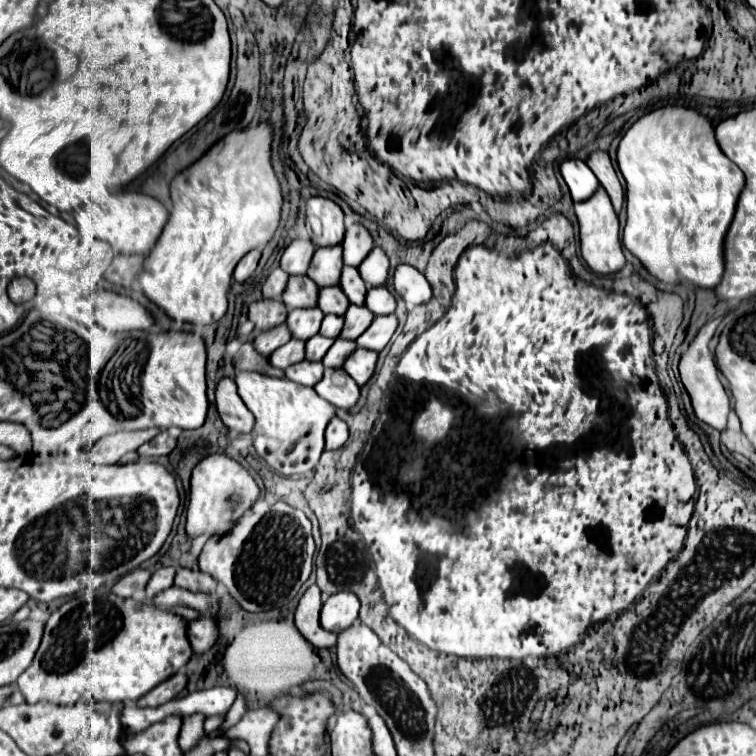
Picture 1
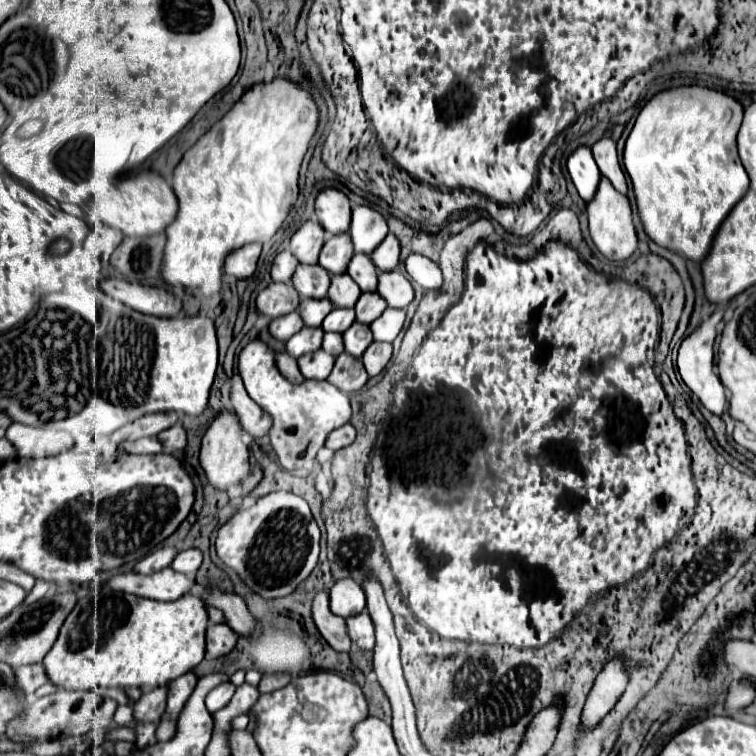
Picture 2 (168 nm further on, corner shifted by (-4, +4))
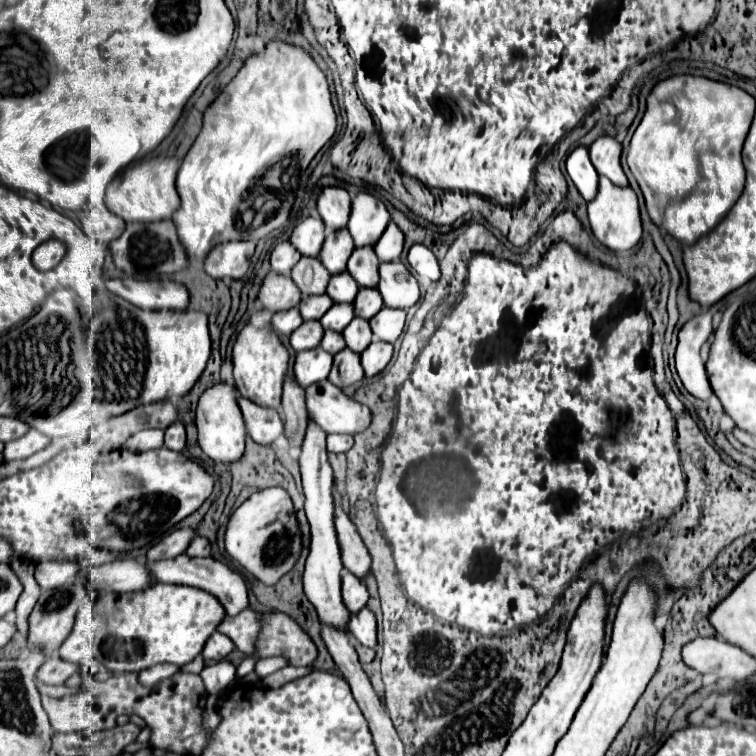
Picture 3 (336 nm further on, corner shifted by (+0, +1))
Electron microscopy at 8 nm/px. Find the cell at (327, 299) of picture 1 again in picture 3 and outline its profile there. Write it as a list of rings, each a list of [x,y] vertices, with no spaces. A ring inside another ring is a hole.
[[[342,272],[342,274],[336,274],[336,276],[330,278],[326,294],[336,304],[352,304],[358,290],[360,290],[360,286],[356,284],[356,280],[352,280],[352,276],[348,272]]]

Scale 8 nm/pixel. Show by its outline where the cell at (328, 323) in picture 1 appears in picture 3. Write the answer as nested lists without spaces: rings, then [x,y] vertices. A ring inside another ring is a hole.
[[[334,304],[320,320],[320,324],[326,330],[334,330],[334,332],[342,332],[354,318],[354,308],[352,304]]]

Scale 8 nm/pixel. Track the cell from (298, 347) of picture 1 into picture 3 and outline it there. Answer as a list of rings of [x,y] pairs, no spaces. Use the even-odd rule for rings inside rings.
[[[310,320],[310,322],[304,322],[300,328],[296,328],[296,332],[292,332],[290,336],[290,344],[296,352],[300,350],[312,350],[320,344],[322,340],[322,334],[324,334],[324,328],[318,320]]]

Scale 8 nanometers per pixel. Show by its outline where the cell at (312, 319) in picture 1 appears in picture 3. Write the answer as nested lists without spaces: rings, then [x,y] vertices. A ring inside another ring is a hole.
[[[326,294],[322,296],[304,296],[300,300],[300,314],[304,320],[320,320],[320,316],[324,316],[324,312],[328,312],[328,308],[332,306],[334,302],[328,300]]]

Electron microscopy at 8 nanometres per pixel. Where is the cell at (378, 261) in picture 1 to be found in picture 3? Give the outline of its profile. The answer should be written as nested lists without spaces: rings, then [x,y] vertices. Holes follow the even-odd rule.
[[[390,222],[382,238],[374,244],[374,252],[380,262],[396,262],[402,254],[402,244],[404,244],[404,236],[400,228],[394,222]]]

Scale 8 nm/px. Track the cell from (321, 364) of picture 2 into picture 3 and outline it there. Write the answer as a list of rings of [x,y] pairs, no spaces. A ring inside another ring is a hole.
[[[320,346],[296,354],[294,374],[302,388],[308,388],[310,384],[324,380],[330,368],[332,368],[332,354],[324,352]]]

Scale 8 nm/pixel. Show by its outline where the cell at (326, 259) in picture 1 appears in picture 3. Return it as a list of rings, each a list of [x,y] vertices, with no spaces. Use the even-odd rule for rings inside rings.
[[[342,228],[342,230],[330,232],[326,236],[326,242],[324,242],[318,258],[330,274],[340,274],[346,270],[346,262],[348,262],[348,256],[352,254],[352,250],[354,250],[352,236],[350,236],[348,228]]]

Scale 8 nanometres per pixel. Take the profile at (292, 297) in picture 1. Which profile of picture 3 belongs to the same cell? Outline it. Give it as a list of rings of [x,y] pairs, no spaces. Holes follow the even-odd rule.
[[[300,258],[300,262],[292,268],[290,278],[300,288],[302,294],[314,296],[314,294],[324,294],[326,292],[330,274],[318,258]]]

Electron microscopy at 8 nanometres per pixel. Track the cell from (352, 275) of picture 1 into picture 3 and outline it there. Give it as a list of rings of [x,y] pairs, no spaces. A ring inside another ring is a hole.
[[[356,248],[348,260],[348,272],[352,278],[358,282],[360,288],[376,288],[378,284],[378,258],[372,250],[368,248]]]

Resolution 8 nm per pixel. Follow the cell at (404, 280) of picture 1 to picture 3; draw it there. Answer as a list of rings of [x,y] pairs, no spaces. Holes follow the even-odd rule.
[[[414,244],[414,246],[410,248],[410,252],[408,252],[408,264],[410,264],[410,268],[412,268],[418,276],[422,276],[422,278],[426,278],[426,280],[430,280],[430,282],[440,280],[438,260],[436,260],[436,256],[434,256],[426,246]]]

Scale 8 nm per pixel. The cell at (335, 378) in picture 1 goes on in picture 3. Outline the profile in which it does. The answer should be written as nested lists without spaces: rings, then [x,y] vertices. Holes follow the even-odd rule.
[[[344,348],[334,356],[334,366],[330,370],[328,380],[338,388],[352,386],[364,378],[364,370],[360,366],[360,356],[350,348]]]

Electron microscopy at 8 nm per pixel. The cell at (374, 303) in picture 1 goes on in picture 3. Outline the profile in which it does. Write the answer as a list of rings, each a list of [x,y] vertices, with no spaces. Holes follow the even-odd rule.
[[[402,262],[380,264],[380,284],[378,290],[384,298],[384,306],[408,310],[420,298],[418,282],[412,272],[406,270]]]

